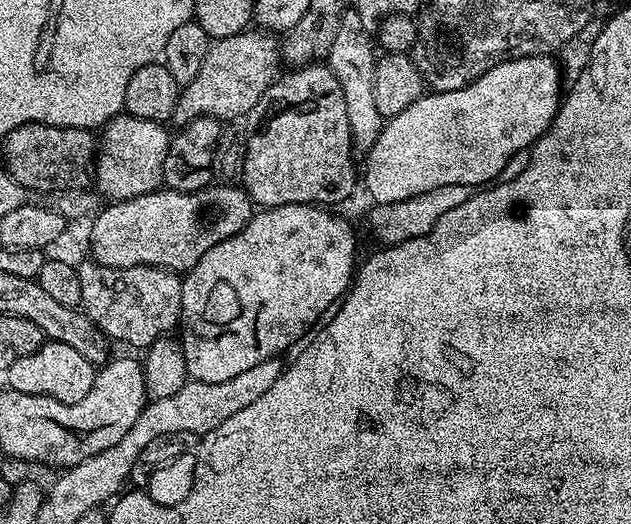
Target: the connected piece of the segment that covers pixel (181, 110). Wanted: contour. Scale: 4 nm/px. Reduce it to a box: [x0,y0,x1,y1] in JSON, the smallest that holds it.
[174,30,280,122]

